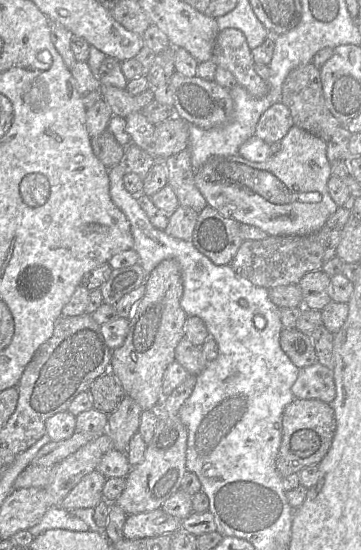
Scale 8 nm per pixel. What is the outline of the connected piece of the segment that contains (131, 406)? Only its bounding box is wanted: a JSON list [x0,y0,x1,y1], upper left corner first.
[106,395,142,455]

